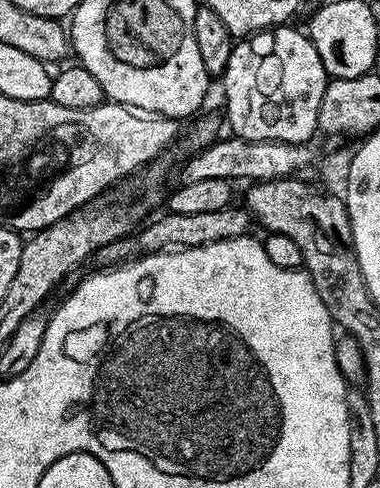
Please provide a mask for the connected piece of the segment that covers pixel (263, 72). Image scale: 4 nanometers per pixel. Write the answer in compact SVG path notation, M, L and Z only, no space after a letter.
M293 25L270 27L267 31L256 31L254 35L234 42L231 61L227 61L223 82L225 82L226 115L224 118L227 120L228 130L230 127L233 130L230 132L236 138L280 143L309 143L312 135L318 134L319 105L323 101L327 76L323 69L323 61L319 61L315 45L304 30L296 31Z

